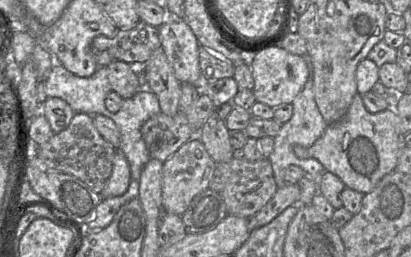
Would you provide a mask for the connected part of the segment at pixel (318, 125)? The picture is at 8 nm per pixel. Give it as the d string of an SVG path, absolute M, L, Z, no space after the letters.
M311 67L309 78L303 90L292 102L292 105L293 115L287 123L281 126L280 131L274 137L273 151L269 155L268 160L272 166L273 175L278 186L284 184L284 172L290 165L297 165L302 168L305 174L315 180L318 186L318 180L320 181L321 176L326 172L323 165L314 158L300 159L293 152L293 146L296 144L303 147L311 147L323 135L328 126L315 102Z

